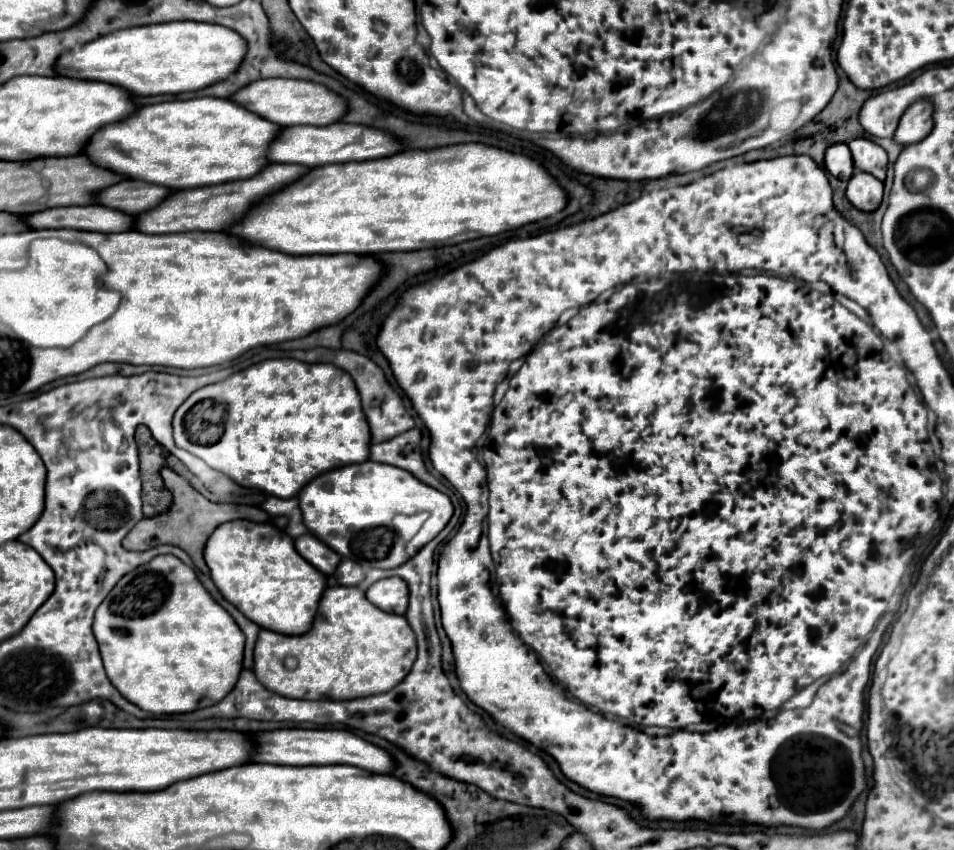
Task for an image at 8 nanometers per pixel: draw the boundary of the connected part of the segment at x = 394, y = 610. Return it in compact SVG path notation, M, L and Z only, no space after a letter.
M400 578L378 580L366 590L366 598L390 614L406 614L408 610L408 586Z

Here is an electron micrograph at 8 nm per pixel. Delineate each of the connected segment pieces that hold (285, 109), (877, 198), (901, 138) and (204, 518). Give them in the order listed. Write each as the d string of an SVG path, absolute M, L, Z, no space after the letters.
M268 78L256 80L236 94L232 94L232 102L240 102L240 106L248 106L248 110L256 110L268 122L276 122L278 126L298 126L298 124L314 124L328 126L338 122L346 114L346 102L338 94L330 92L322 84L314 84L308 80L286 80L286 78Z
M858 172L848 182L846 196L848 200L864 212L874 212L882 202L882 182L878 178L872 178L872 174Z
M922 98L918 102L914 102L904 114L902 114L902 120L898 124L898 130L894 134L894 140L898 144L914 144L914 142L920 142L922 138L926 138L934 126L934 120L932 120L932 114L934 114L934 106L928 98Z
M162 468L162 478L164 478L166 488L174 496L174 504L164 514L158 514L154 518L142 518L128 532L128 536L124 538L122 546L126 550L140 552L140 550L148 550L148 548L154 548L154 546L160 546L160 544L172 544L172 546L182 548L194 560L194 564L198 566L198 570L202 574L208 574L208 566L204 562L202 552L204 552L204 546L206 546L208 536L216 530L216 526L220 526L224 522L230 522L230 520L250 520L250 522L266 522L266 520L270 520L270 516L262 508L258 508L258 506L246 506L246 504L214 504L214 502L206 500L200 492L196 492L188 484L186 478L182 478L180 474L176 474L170 468Z

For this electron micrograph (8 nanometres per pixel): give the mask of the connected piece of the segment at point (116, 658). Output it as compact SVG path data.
M156 556L154 560L150 560L148 564L132 570L130 574L126 574L114 588L112 592L106 596L106 600L100 604L100 608L96 610L96 618L94 618L94 636L100 644L100 654L104 660L104 668L106 674L110 678L110 682L116 686L116 690L132 704L136 704L138 708L152 712L152 714L184 714L184 712L194 712L198 708L208 708L216 702L220 702L230 690L232 686L236 686L236 678L240 676L242 670L242 660L244 660L244 634L242 630L236 626L234 618L206 592L206 588L202 586L202 582L198 580L196 572L186 566L182 560L178 560L176 556Z

